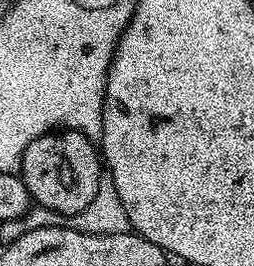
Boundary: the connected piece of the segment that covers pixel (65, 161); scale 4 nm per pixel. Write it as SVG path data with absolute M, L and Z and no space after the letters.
M46 133L25 146L21 160L21 176L36 206L43 206L63 216L72 216L85 211L85 207L92 203L101 176L101 153L96 142L90 141L83 133Z

